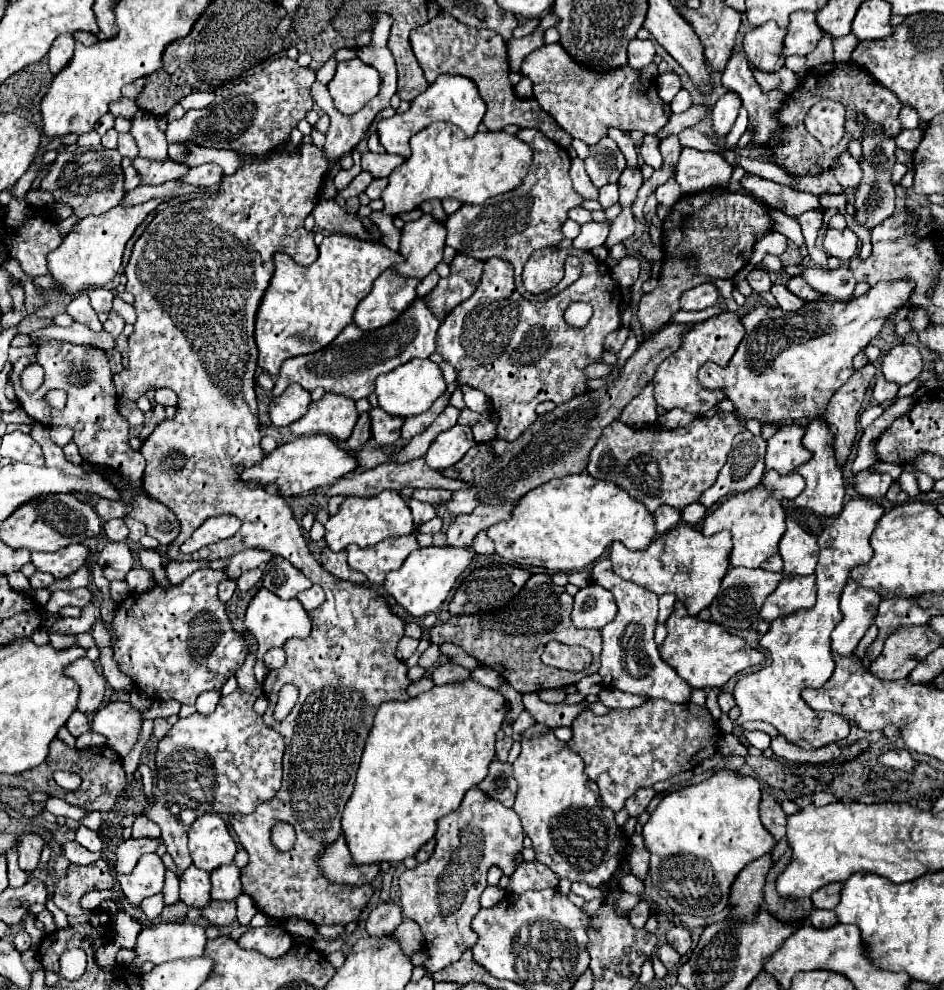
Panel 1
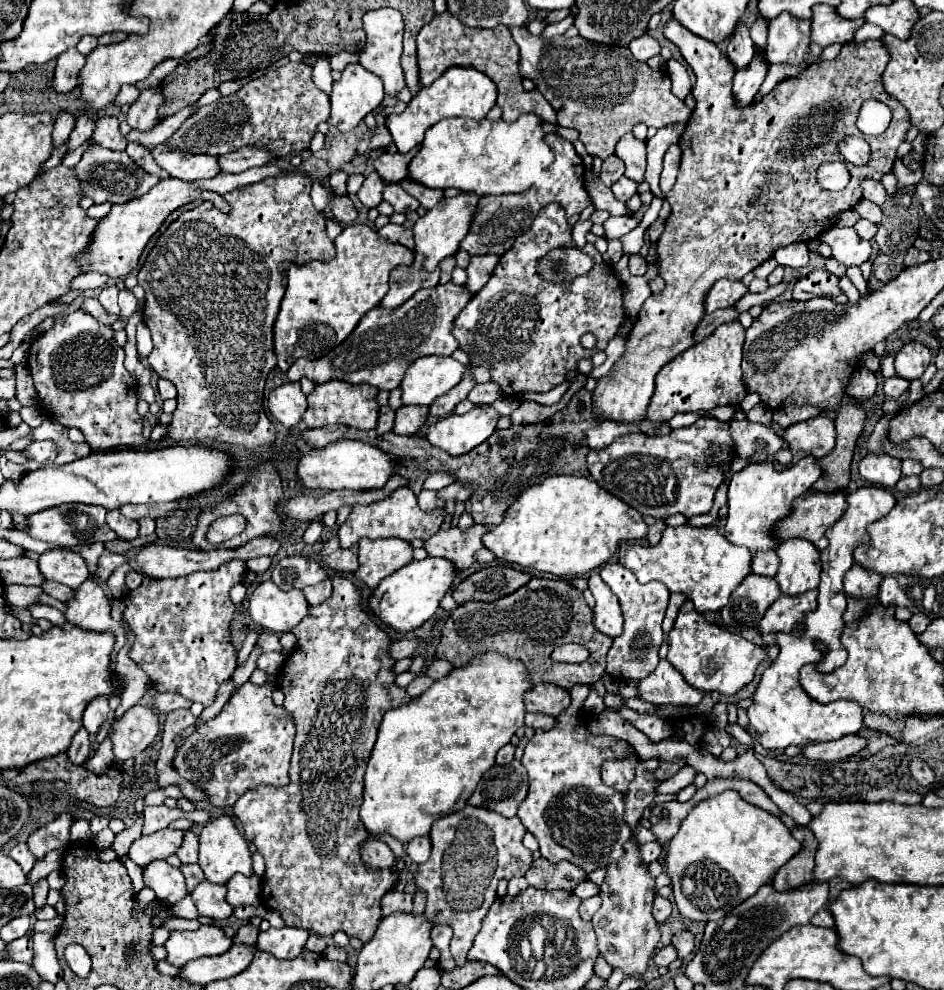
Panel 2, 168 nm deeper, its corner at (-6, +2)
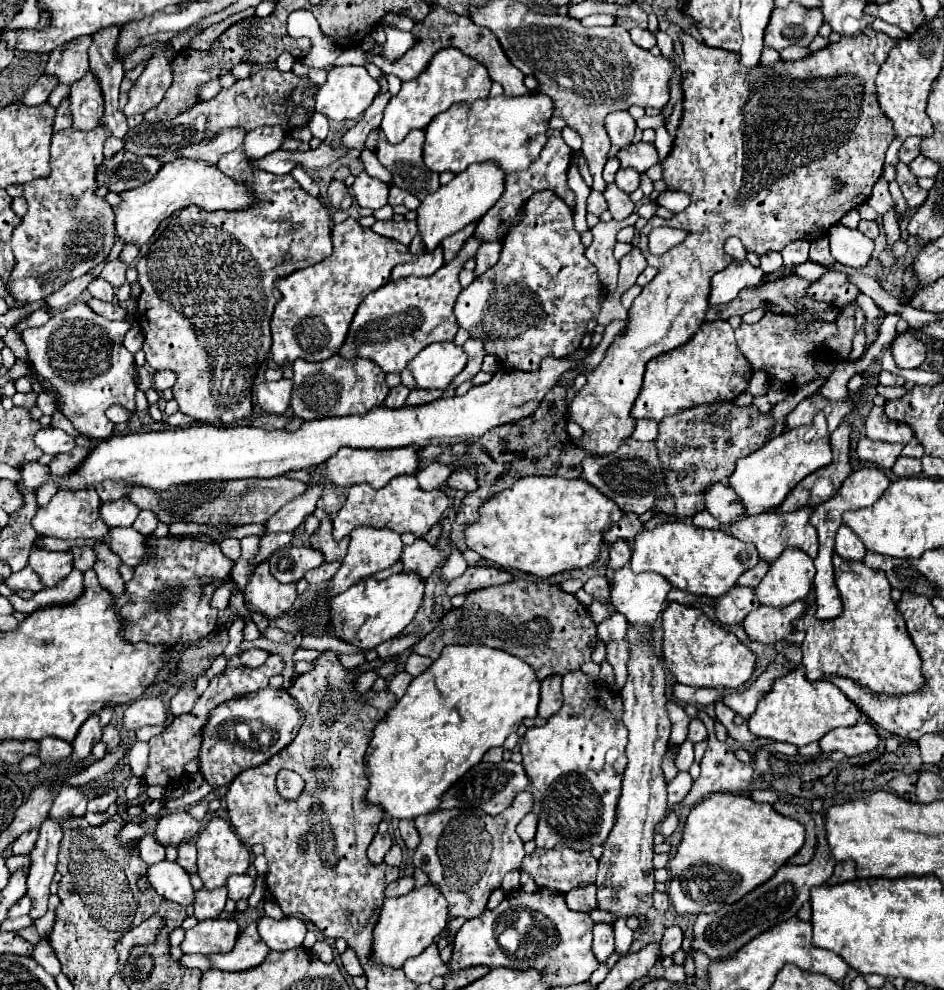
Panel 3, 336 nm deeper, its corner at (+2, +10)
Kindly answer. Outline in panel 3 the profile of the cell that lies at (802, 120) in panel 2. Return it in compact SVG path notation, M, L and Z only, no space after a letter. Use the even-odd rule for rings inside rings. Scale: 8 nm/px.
M868 27L868 33L842 37L838 43L830 43L800 61L776 61L768 67L756 65L754 69L744 69L740 53L714 49L696 41L692 35L682 35L686 63L682 87L684 115L674 147L664 159L664 181L668 187L688 193L692 203L670 221L654 217L640 231L638 247L648 265L658 269L658 275L634 299L628 311L628 325L608 347L602 363L586 373L588 383L568 407L570 421L578 423L584 431L584 435L574 441L576 447L590 455L610 455L632 435L636 421L630 417L630 409L640 393L646 363L684 345L696 335L710 307L710 279L732 263L732 257L724 253L722 229L726 239L736 235L746 251L762 255L764 251L782 251L796 239L816 241L824 237L848 211L868 201L872 187L882 177L884 155L894 139L892 121L888 121L878 107L876 75L896 43L898 41L886 33ZM834 179L844 183L840 193L832 191ZM654 227L674 227L688 235L662 257L654 257L648 251L648 235Z

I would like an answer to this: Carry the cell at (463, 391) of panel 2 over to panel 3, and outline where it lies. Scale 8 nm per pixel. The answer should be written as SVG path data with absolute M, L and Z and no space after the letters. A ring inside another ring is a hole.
M468 339L464 343L464 351L468 353L468 365L464 369L464 373L460 373L460 377L456 377L456 381L452 381L452 387L458 387L464 381L470 381L482 367L482 359L486 355L484 351L484 341L480 339Z

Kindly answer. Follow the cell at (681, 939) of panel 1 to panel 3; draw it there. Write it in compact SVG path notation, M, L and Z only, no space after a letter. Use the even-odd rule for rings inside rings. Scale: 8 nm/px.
M680 927L666 929L662 941L660 941L660 953L662 957L672 957L682 947L682 931Z

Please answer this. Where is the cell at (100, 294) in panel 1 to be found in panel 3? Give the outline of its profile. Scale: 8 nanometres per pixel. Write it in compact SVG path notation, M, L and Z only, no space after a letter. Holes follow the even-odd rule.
M98 277L96 281L92 281L92 285L88 287L88 291L92 293L92 297L96 297L100 301L108 301L108 303L114 301L114 287L108 281L104 281L102 277Z

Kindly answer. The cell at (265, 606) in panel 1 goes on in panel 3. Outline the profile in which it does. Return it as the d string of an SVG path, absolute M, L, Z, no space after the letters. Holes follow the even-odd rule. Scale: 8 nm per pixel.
M264 561L252 571L244 589L244 599L252 609L274 619L290 611L296 599L296 583L284 585L276 581L270 573L268 563Z

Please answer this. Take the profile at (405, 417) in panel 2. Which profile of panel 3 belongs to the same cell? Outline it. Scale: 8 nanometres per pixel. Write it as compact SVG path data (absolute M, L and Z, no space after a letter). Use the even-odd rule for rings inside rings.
M414 389L414 391L410 391L406 405L422 405L422 403L430 403L430 401L434 401L434 399L442 397L442 395L444 395L444 391L432 391L432 389Z

